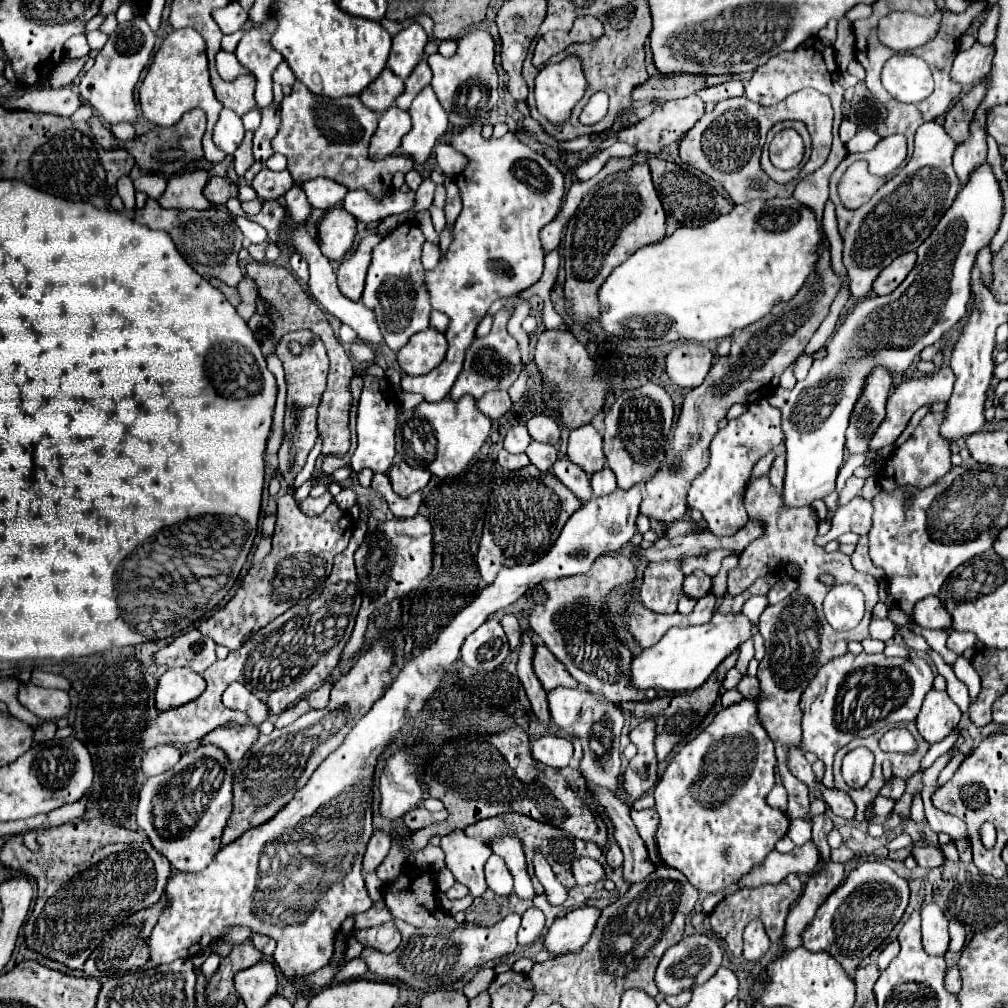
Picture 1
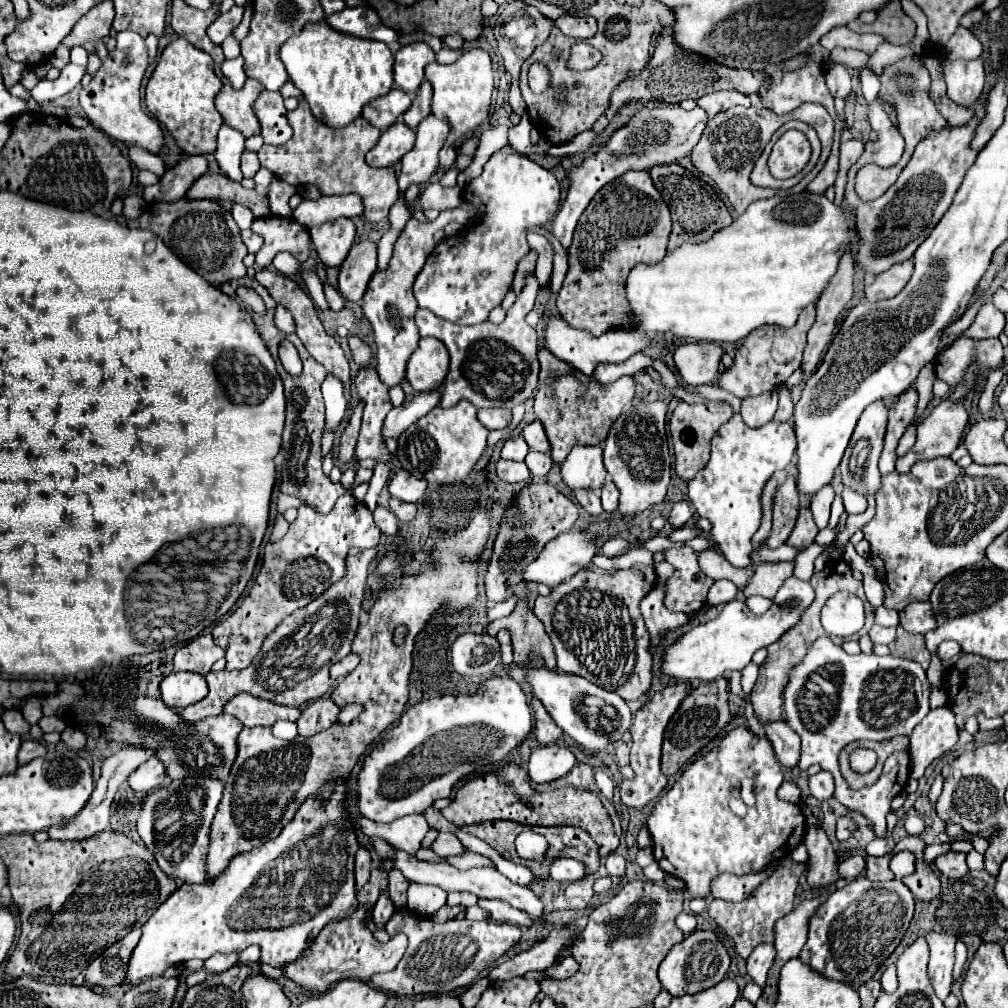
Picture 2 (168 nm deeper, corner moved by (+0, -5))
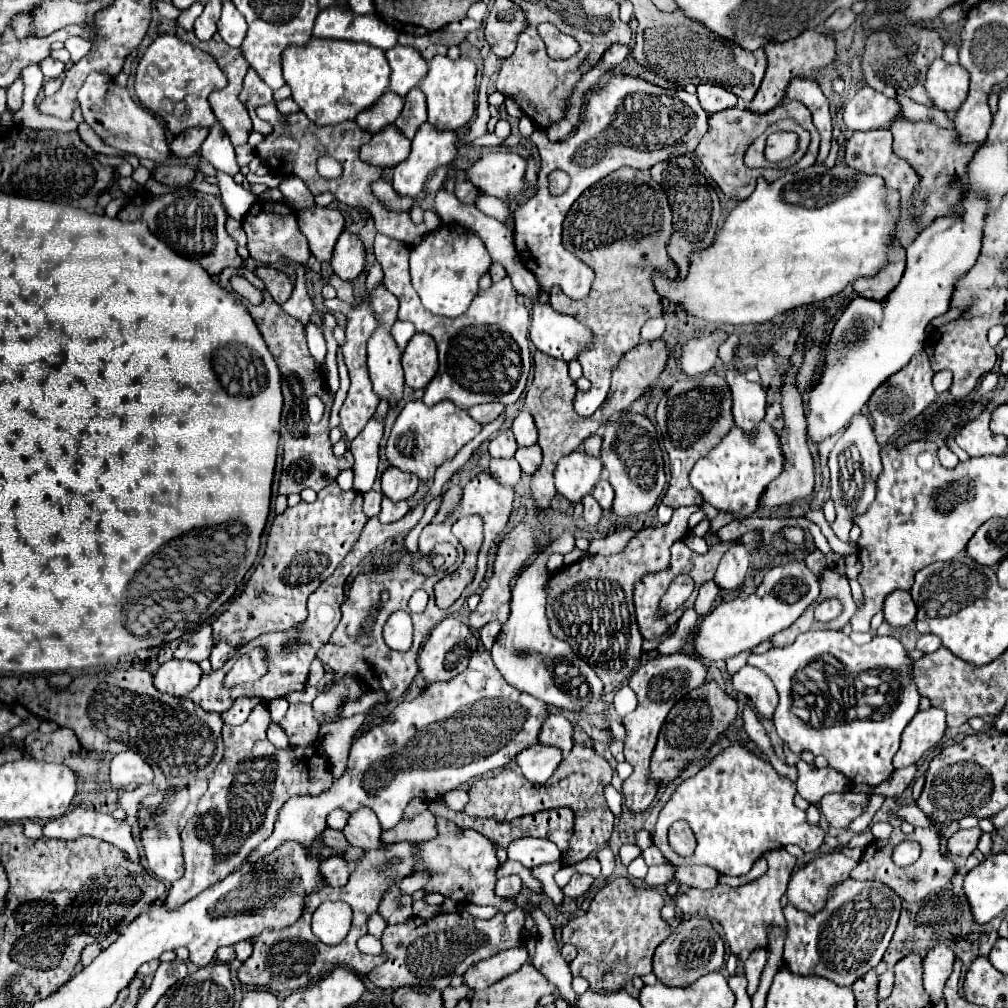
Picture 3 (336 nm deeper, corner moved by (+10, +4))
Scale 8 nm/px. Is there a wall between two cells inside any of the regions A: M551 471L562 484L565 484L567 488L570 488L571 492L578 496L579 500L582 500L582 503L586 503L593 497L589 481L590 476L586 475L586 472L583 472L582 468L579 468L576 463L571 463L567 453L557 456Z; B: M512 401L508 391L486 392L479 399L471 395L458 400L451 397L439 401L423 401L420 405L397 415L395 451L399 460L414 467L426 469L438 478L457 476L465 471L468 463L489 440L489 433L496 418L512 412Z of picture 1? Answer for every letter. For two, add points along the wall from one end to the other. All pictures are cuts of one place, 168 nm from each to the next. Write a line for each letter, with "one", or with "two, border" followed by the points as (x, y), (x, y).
A: one
B: two, border (477, 399), (477, 407), (495, 422)

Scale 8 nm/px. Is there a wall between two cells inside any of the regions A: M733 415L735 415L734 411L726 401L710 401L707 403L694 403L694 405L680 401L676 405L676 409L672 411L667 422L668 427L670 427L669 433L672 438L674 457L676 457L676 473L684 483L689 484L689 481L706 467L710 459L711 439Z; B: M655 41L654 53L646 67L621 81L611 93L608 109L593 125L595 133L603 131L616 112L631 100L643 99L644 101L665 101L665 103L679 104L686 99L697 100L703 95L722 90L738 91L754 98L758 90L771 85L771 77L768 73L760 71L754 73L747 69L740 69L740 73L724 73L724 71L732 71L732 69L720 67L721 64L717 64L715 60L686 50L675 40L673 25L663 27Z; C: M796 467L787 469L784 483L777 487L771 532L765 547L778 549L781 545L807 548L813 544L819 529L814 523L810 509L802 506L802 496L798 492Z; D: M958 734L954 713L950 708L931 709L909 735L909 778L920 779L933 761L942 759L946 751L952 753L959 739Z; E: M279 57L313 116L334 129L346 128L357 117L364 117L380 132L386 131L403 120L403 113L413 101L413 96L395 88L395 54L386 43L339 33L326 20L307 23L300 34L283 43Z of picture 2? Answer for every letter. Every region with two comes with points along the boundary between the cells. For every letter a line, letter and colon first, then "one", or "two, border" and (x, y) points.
A: one
B: one
C: two, border (801, 505), (798, 510), (798, 516), (794, 521), (794, 526), (786, 538), (787, 542)
D: one
E: two, border (394, 88), (391, 88), (377, 99), (371, 100), (362, 109), (361, 116)

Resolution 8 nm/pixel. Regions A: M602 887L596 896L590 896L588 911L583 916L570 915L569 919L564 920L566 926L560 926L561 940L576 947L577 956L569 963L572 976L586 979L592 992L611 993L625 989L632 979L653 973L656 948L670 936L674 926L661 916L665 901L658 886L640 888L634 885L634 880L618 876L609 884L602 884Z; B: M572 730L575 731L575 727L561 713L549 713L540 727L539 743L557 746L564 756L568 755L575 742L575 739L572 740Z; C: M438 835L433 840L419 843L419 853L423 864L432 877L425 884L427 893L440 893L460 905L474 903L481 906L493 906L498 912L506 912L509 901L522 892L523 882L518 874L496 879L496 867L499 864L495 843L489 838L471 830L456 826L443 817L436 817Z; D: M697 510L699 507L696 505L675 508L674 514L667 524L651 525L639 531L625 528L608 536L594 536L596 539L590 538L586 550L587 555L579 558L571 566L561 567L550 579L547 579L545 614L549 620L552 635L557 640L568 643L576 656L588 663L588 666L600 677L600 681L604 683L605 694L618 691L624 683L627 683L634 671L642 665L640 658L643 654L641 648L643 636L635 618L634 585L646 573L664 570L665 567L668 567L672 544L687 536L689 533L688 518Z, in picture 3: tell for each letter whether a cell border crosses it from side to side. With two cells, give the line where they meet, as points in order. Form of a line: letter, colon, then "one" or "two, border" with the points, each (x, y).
A: one
B: one
C: two, border (496, 879), (494, 882), (495, 894), (509, 900)
D: two, border (638, 531), (617, 553), (610, 555), (587, 555)

